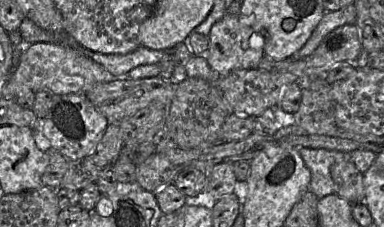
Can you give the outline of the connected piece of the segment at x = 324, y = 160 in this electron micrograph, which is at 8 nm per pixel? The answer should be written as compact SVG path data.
M306 147L296 148L311 173L309 191L318 199L335 194L335 185L330 173L331 166L336 161L349 160L349 153Z

